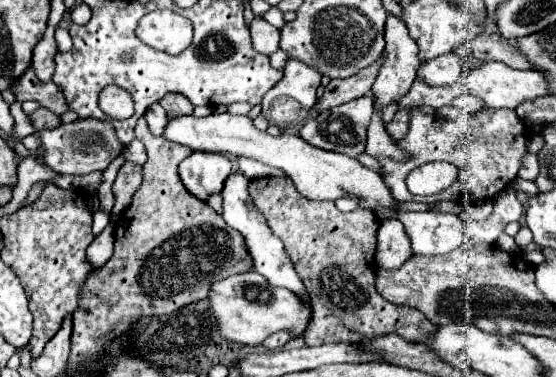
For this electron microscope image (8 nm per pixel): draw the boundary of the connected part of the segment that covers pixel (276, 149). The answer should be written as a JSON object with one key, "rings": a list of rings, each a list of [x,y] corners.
{"rings":[[[213,112],[205,118],[191,116],[169,116],[167,124],[163,128],[163,138],[175,144],[189,146],[191,150],[203,150],[203,152],[221,152],[231,156],[245,156],[257,162],[263,162],[267,166],[275,166],[289,174],[295,188],[311,200],[337,200],[341,196],[353,194],[363,200],[363,208],[369,208],[375,212],[377,206],[385,206],[391,210],[397,210],[397,202],[391,196],[389,188],[383,184],[383,178],[379,172],[373,172],[359,164],[355,158],[341,156],[337,152],[327,152],[321,148],[315,148],[307,144],[301,136],[281,134],[271,136],[267,132],[261,132],[253,126],[249,116],[235,116],[227,112]]]}

